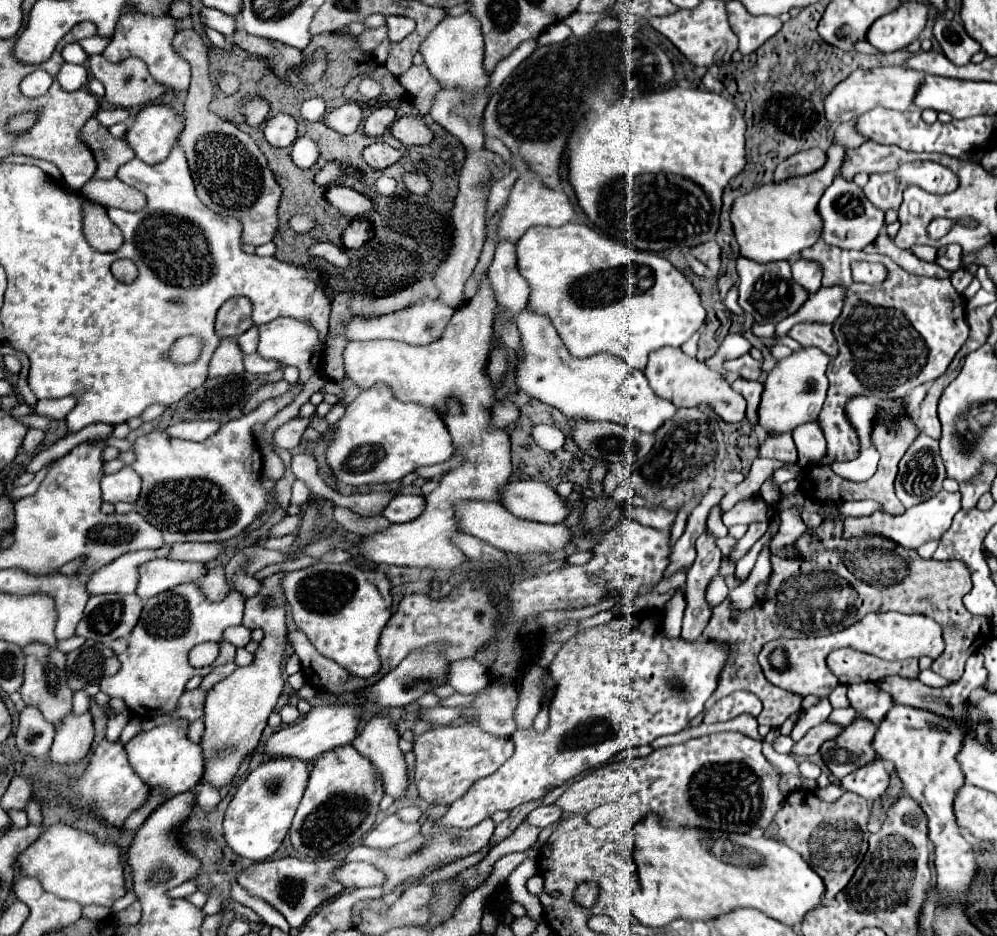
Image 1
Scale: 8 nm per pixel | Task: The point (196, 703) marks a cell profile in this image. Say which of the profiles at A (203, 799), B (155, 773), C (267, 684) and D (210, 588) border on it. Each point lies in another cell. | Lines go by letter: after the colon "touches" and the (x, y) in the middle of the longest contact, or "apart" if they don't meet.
A: apart
B: touches (182, 717)
C: touches (203, 704)
D: apart

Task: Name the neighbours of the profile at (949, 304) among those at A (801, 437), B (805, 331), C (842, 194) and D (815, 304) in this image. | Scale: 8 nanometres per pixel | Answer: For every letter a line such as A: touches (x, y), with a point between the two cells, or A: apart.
A: touches (824, 439)
B: touches (835, 340)
C: touches (840, 247)
D: touches (844, 298)

